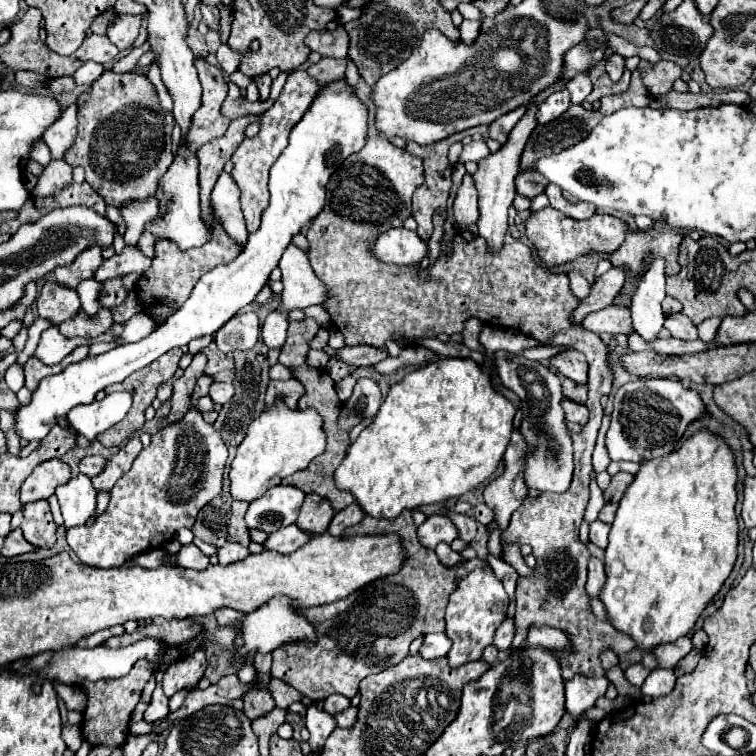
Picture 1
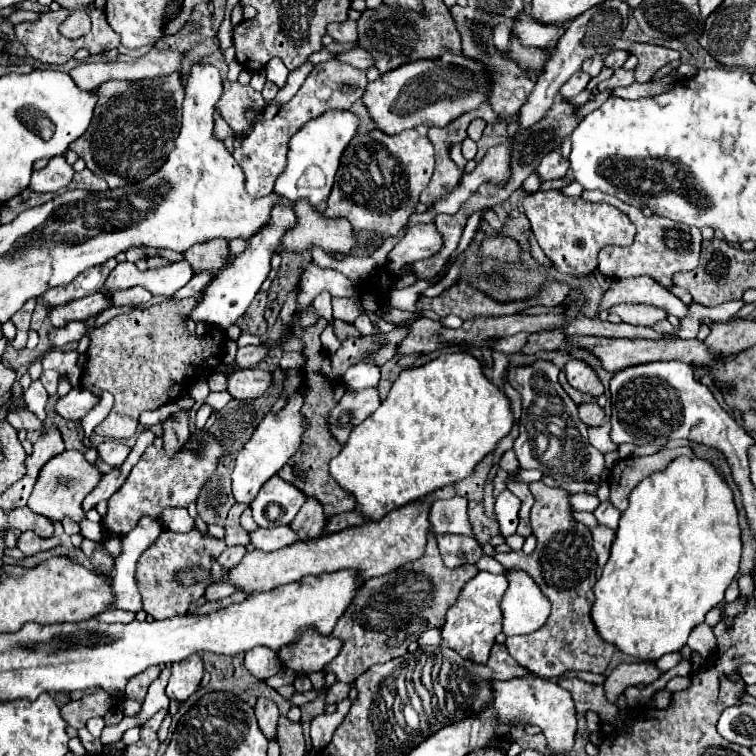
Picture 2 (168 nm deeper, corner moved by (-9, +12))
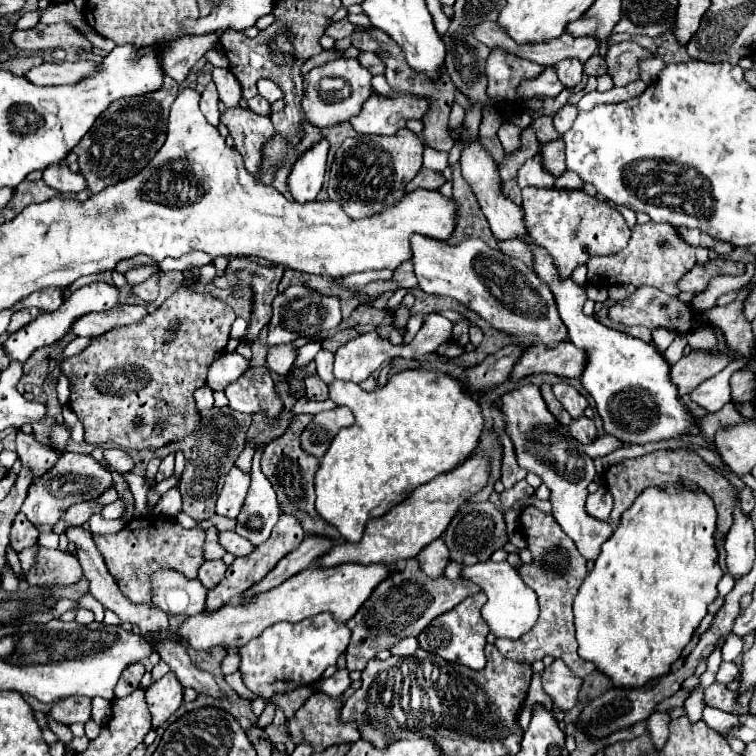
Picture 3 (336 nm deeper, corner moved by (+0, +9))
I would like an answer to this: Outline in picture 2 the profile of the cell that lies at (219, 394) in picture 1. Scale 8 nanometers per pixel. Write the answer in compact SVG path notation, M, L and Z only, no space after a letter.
M240 370L228 376L228 392L238 400L256 400L272 384L272 372L266 370Z

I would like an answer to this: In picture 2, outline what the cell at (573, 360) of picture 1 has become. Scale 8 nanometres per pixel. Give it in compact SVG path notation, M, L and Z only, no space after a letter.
M570 360L570 362L566 364L564 372L566 372L566 380L568 380L568 384L570 384L572 388L576 388L576 390L580 390L580 392L584 392L584 394L590 394L590 396L594 396L594 398L602 396L604 386L600 384L596 372L594 372L588 364L578 362L578 360Z

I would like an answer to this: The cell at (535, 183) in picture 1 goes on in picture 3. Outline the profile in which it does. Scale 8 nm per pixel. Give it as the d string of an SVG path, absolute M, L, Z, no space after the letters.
M561 139L557 141L549 141L541 147L541 161L543 161L543 167L559 177L565 173L565 145Z

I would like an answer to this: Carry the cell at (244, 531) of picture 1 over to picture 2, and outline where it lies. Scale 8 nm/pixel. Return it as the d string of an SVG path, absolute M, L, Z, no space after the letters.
M234 504L232 510L228 512L228 518L226 518L226 524L224 524L226 544L228 544L228 546L248 546L248 544L250 544L248 532L242 530L242 526L240 526L240 514L242 514L246 508L248 508L248 506L244 506L244 504Z

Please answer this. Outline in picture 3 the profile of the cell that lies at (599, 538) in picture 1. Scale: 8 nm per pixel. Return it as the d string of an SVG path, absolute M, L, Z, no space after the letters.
M603 485L587 497L587 513L601 519L601 521L609 521L611 507L613 507L613 497L611 497L609 489Z

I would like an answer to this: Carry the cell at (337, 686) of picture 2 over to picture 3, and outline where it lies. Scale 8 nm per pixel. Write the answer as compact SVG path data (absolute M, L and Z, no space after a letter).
M313 693L293 719L289 719L291 739L295 743L309 741L315 751L359 740L358 727L339 721L339 709L341 699L333 699L325 693Z

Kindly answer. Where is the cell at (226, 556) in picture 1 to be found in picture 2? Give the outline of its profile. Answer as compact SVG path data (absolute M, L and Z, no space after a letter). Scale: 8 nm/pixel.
M230 546L230 548L226 548L222 552L222 556L218 556L218 562L220 562L220 566L224 570L232 570L234 566L238 566L238 562L244 558L244 554L246 554L246 548L242 548L242 546Z

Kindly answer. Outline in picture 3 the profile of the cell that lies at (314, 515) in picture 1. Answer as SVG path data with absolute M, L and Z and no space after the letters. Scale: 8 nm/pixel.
M283 513L283 515L279 517L277 525L273 527L271 537L269 537L265 543L257 545L257 549L255 549L251 555L247 555L247 557L237 557L237 559L227 567L227 573L225 573L223 581L207 593L205 611L217 611L219 607L223 607L223 605L227 605L227 603L235 603L235 601L247 591L247 587L253 587L253 583L259 583L259 581L277 565L277 561L283 559L287 553L295 551L295 549L301 545L303 539L305 539L305 531L301 531L301 523L297 523L297 519L295 519L293 515Z

